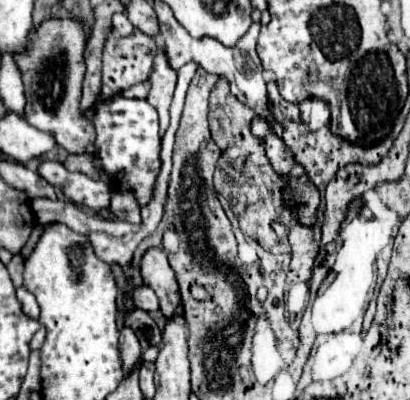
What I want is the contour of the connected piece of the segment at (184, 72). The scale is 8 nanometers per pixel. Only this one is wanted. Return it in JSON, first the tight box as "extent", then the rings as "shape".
{"extent":[31,62,198,270],"shape":[[[189,62],[178,70],[178,80],[173,95],[173,100],[169,109],[170,123],[169,128],[166,130],[162,138],[161,148],[161,168],[156,179],[155,189],[149,204],[143,206],[143,224],[137,226],[137,224],[131,224],[131,222],[113,222],[113,220],[105,220],[105,218],[99,218],[95,216],[93,212],[85,210],[85,208],[79,208],[75,206],[73,202],[67,202],[67,200],[47,200],[47,198],[35,198],[31,200],[31,208],[33,208],[33,214],[37,218],[39,224],[51,224],[51,222],[61,222],[65,226],[69,226],[71,230],[75,230],[77,234],[83,234],[87,236],[87,240],[91,242],[93,250],[95,250],[95,256],[99,260],[103,260],[105,264],[119,264],[123,270],[129,270],[131,268],[131,262],[133,262],[133,254],[137,250],[137,246],[141,244],[143,238],[147,238],[149,234],[153,234],[161,222],[161,216],[164,213],[164,206],[167,200],[167,190],[170,181],[170,174],[172,170],[172,155],[173,146],[175,140],[175,134],[179,127],[179,120],[182,114],[186,92],[195,75],[198,65],[195,62]]]}

